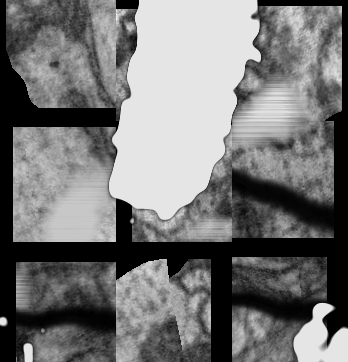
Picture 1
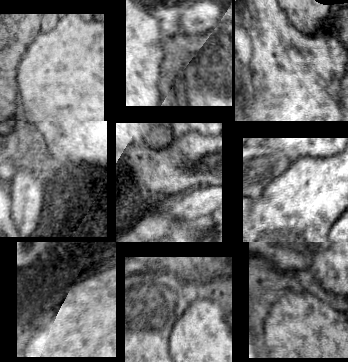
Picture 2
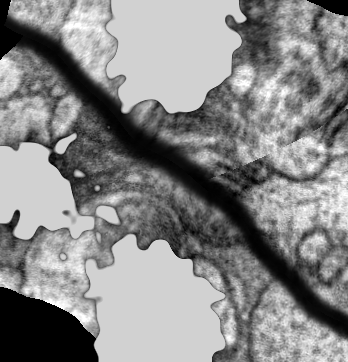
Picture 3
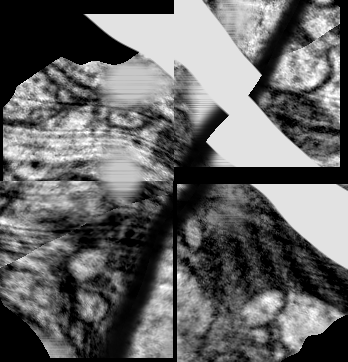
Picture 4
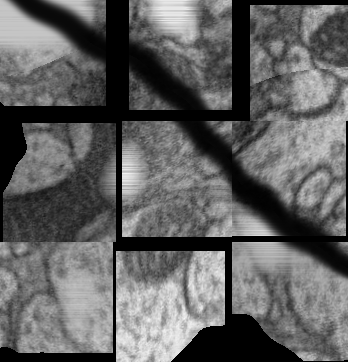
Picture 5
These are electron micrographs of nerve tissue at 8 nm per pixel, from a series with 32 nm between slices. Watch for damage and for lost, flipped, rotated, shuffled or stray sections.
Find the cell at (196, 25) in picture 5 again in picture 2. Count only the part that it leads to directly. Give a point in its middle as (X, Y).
(240, 39)

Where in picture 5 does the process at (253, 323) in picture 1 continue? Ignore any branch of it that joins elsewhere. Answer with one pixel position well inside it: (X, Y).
(81, 131)

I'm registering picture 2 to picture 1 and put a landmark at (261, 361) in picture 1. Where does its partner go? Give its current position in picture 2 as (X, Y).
(9, 156)

